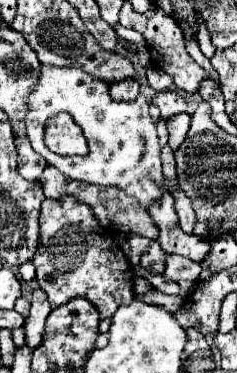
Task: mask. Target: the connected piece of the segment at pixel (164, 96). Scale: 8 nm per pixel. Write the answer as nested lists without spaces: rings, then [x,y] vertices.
[[[173,89],[155,93],[155,97],[153,97],[151,103],[159,107],[161,117],[165,117],[165,119],[169,119],[169,117],[173,117],[173,115],[177,115],[177,113],[187,111],[187,101],[185,101],[177,91],[173,91]]]

